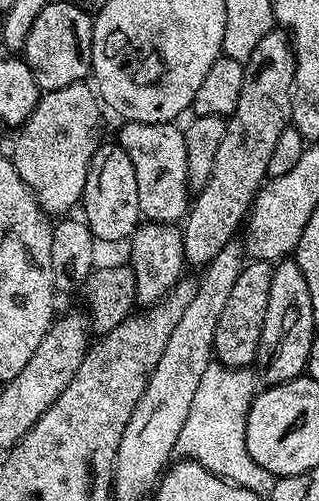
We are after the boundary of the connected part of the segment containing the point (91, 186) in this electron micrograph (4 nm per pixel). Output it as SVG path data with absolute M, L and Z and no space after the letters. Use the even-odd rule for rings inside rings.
M116 141L99 143L88 165L88 181L84 181L84 193L80 204L81 214L99 244L129 240L140 225L140 193L136 189L136 169L132 157Z

